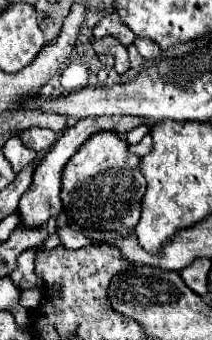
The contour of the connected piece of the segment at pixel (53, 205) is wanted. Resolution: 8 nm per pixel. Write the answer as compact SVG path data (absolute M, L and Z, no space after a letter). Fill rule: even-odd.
M126 117L126 119L80 119L72 127L66 127L66 131L54 143L54 147L50 147L50 151L44 153L44 157L42 157L42 161L40 161L36 173L34 173L34 181L32 181L30 189L20 199L20 205L18 205L20 227L44 227L50 217L58 217L58 213L62 213L60 173L62 173L64 165L68 163L68 159L78 151L78 147L88 137L92 137L98 131L120 131L120 133L126 133L126 131L138 127L138 125L148 125L148 123L150 123L148 119L134 119L134 117Z

